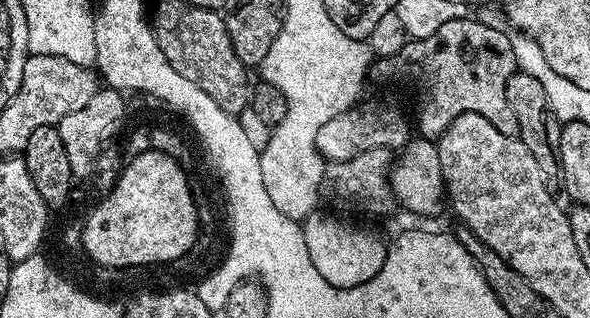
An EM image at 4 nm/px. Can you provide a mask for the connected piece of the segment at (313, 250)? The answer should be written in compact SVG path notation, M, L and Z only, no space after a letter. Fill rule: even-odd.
M315 210L301 221L302 233L304 234L304 246L307 247L308 254L312 257L312 264L316 270L323 275L324 280L333 288L355 288L380 274L380 266L384 266L386 261L387 241L382 241L374 232L369 232L366 228L357 228L354 224L349 224L349 219L338 214L331 214L329 211Z

